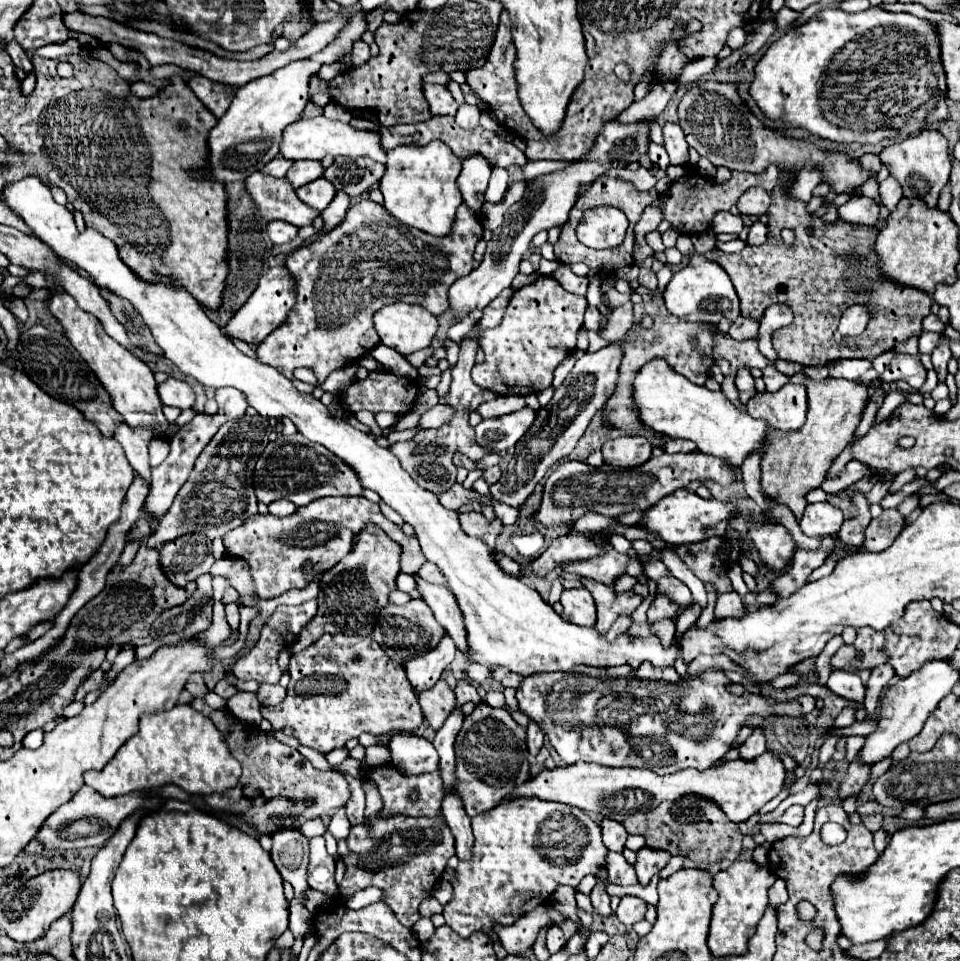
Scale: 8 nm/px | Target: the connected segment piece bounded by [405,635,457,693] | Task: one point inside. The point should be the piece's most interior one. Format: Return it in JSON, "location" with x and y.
{"location":[423,673]}

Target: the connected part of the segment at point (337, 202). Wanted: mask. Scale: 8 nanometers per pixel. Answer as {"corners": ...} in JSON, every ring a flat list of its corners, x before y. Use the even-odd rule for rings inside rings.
{"corners":[[339,191,339,193,335,195,335,199,329,203,329,207,327,207,327,209,323,211,323,215,321,215,323,221,325,221,325,229,327,229,327,231,335,229,335,227,343,221,349,205,351,205,351,199,349,199,343,191]]}

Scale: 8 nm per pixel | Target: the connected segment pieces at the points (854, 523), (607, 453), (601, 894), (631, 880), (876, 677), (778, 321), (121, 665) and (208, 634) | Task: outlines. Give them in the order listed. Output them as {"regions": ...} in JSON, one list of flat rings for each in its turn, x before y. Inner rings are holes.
{"regions":[[[843,489,837,495,827,497,827,501,843,509,843,515,845,515,845,523,837,533,839,539,849,545,863,545,865,529,871,523,871,511,865,495,861,491]],[[625,435,625,437,607,441,601,451,603,451,605,463,613,467,629,469,629,467,639,467,641,463,645,463,651,457,651,449,653,449,653,443,647,437]],[[601,879,599,885,593,889,593,893,591,893,591,903,593,903,593,907,597,909,599,915,611,915,611,913,613,913,611,907,609,907,609,895,605,893,605,883,603,883,603,879]],[[611,851,607,855,607,873,609,873,609,881,615,885,635,885,637,883,635,869,625,861,621,853]],[[887,663,873,667,871,677,869,677,867,685,865,685,865,687,867,687,867,697,865,697,865,703,863,703,869,713,873,713,873,711,877,709,877,701,879,701,883,689,889,685,889,681,891,681,893,677,895,677,895,671,893,671,893,667,889,667]],[[773,305,765,311,763,319,761,319,761,327,759,327,759,351,773,363,777,359,777,353,773,351,771,345,771,337,775,331,779,331,781,327,789,325,793,321,793,313,789,307,783,305]],[[127,647,127,649,123,649,123,651,117,655,117,659,115,659,113,669,111,669,111,671,107,671,107,679,109,679,109,681,113,681,113,677,115,677,121,669,125,669,129,663,133,663,133,659,135,659,133,651,131,651,129,647]],[[219,601,213,605,213,623,207,631,203,631,201,635,195,635,193,639,201,645,221,645,227,637,229,637,231,629,229,623,225,621,225,605]]]}

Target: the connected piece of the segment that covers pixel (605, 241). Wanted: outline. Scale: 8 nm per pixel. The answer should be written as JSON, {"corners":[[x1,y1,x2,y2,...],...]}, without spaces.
{"corners":[[595,207,583,213,577,239,593,249,611,249,623,242,627,228,628,219,617,207]]}

